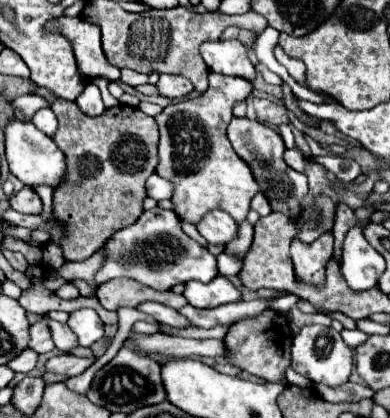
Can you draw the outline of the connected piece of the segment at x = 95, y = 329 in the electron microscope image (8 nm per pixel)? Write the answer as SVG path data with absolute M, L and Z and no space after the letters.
M90 308L72 312L70 320L68 320L68 326L78 336L80 346L90 348L96 340L104 338L104 324L98 318L98 314L94 310L90 310Z

